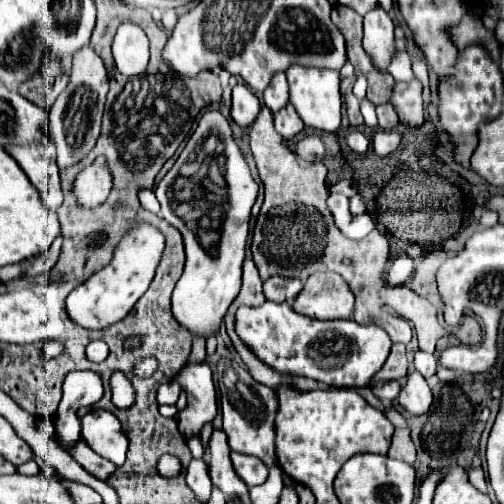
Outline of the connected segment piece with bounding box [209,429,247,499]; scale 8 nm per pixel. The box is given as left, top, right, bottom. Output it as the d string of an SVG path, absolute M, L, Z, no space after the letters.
M215 429L209 439L211 481L227 495L227 499L231 499L233 495L243 497L243 495L247 495L247 485L243 485L243 481L239 481L239 475L235 473L229 455L231 455L231 449L227 445L225 431Z

